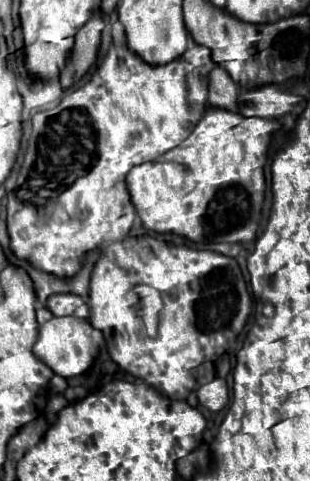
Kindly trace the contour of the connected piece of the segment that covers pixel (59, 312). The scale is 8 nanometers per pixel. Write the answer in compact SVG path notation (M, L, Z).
M55 293L47 299L47 307L57 317L63 317L63 315L87 317L89 315L89 307L87 307L85 299L75 293Z

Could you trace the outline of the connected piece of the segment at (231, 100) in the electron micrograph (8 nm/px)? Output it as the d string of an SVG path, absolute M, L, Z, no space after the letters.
M215 67L209 75L209 103L229 111L237 111L239 87L223 67Z

